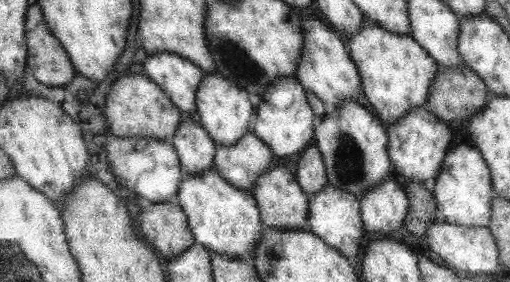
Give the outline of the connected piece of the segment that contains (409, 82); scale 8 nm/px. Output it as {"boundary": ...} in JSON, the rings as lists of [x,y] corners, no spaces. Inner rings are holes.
{"boundary":[[[363,18],[359,31],[345,37],[350,56],[362,78],[362,98],[383,122],[397,121],[413,107],[425,107],[431,82],[438,74],[433,57],[409,34],[399,35]]]}

